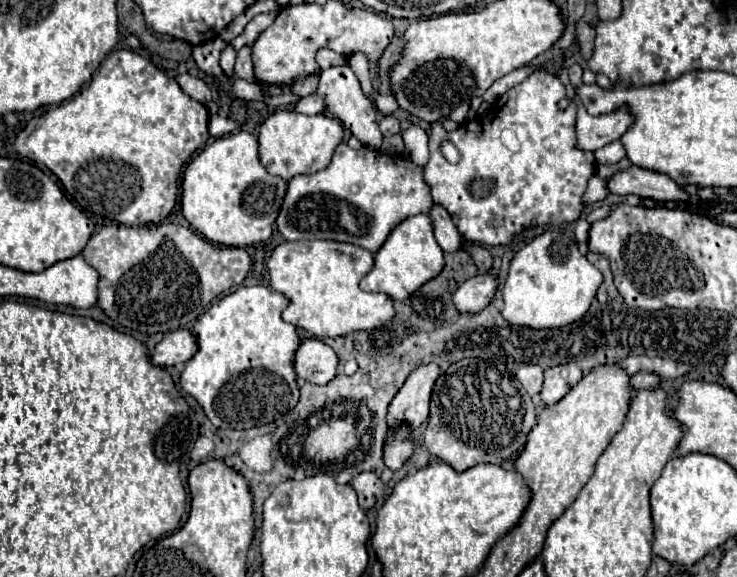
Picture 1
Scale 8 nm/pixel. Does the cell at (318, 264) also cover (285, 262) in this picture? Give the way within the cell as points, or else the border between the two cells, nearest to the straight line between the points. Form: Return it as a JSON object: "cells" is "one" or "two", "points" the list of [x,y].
{"cells":"one","points":[[308,259]]}

